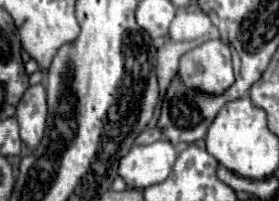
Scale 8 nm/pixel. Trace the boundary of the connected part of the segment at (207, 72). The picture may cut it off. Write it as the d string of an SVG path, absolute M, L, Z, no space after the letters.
M208 40L180 58L180 78L186 86L220 94L234 82L230 48L224 40Z

